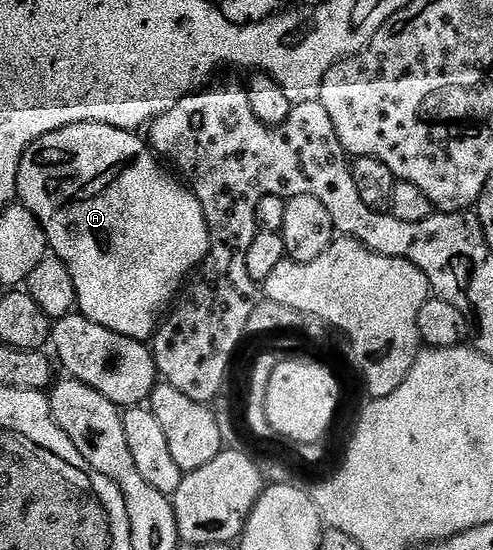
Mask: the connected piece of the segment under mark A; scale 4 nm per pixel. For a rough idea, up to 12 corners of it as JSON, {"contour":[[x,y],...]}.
{"contour":[[59,128],[19,160],[76,309],[148,343],[209,251],[140,133]]}

